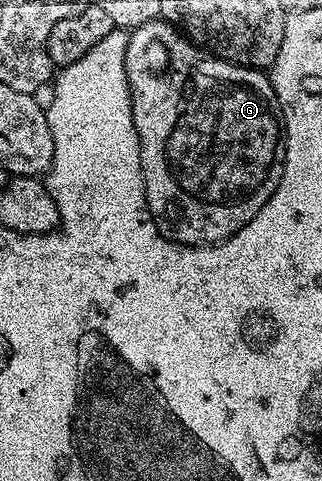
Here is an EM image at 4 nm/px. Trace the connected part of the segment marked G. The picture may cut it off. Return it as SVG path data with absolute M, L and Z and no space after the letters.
M161 19L152 23L144 23L142 29L133 30L128 43L126 74L130 84L136 135L140 139L140 159L142 160L146 203L149 205L151 213L163 226L171 225L171 229L168 229L169 236L182 245L216 245L219 241L226 241L262 210L264 203L268 203L268 199L276 191L276 187L284 175L284 163L286 162L284 122L280 116L274 84L261 69L250 69L247 65L233 65L230 61L215 57L213 53L200 51L189 37L175 29L169 21Z

